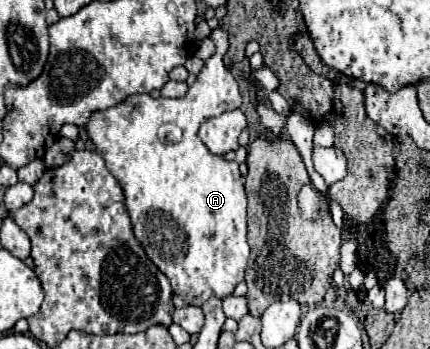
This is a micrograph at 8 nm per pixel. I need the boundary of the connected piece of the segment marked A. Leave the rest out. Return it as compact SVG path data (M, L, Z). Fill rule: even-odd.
M219 27L219 29L215 29L215 31L211 33L211 39L213 39L213 43L217 45L217 51L215 51L213 57L209 57L209 59L205 61L203 69L201 69L199 75L197 75L197 81L189 87L189 91L187 91L187 95L185 95L183 99L165 99L165 97L153 99L151 95L131 95L131 97L127 97L125 101L109 107L109 109L105 109L105 111L95 111L95 113L89 117L89 123L87 123L87 127L85 127L89 139L95 143L95 151L105 159L105 165L107 165L109 173L117 179L117 183L119 183L121 189L123 189L125 207L127 207L129 217L131 217L131 225L133 225L135 239L141 243L141 247L145 249L147 257L157 265L157 269L167 275L167 279L171 281L173 293L179 295L179 297L183 297L183 301L185 301L187 305L197 305L197 307L201 307L209 297L219 297L219 299L223 299L223 297L231 295L233 289L235 289L235 285L245 279L245 267L247 267L247 259L249 259L249 243L247 243L247 197L245 197L245 189L243 189L243 183L245 183L245 181L243 181L243 177L241 177L241 173L239 173L239 165L237 165L235 161L227 161L223 155L213 155L213 153L201 143L201 139L199 139L199 135L197 135L201 123L207 121L209 117L215 117L215 115L221 115L221 113L225 113L225 111L231 111L231 109L241 107L239 85L237 85L235 77L231 75L231 71L223 65L223 55L227 53L227 47L229 47L227 33L223 31L223 27ZM167 125L173 125L173 127L177 127L177 129L181 131L181 135L177 137L177 141L169 139L169 133L165 133L165 127L167 127Z

